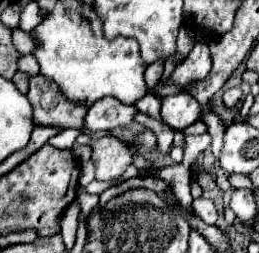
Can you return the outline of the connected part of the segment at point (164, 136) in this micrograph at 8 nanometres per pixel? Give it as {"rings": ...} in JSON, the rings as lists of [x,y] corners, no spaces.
{"rings":[[[136,113],[134,115],[134,123],[140,123],[142,127],[150,129],[156,139],[158,139],[158,151],[164,153],[164,149],[170,149],[172,147],[172,139],[174,139],[174,130],[170,129],[168,125],[164,125],[160,119],[152,119],[144,113]]]}

